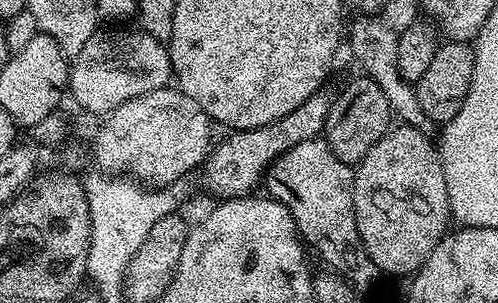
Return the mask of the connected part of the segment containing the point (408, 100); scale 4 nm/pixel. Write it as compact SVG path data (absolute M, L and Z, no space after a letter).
M359 18L351 28L347 39L351 44L351 52L356 62L361 66L360 71L369 77L374 78L377 86L385 92L385 98L389 101L392 115L395 115L406 127L413 127L419 132L430 133L434 124L428 118L419 101L417 101L414 87L406 82L399 74L397 68L397 46L398 35L391 32L385 25L375 21L375 18Z

